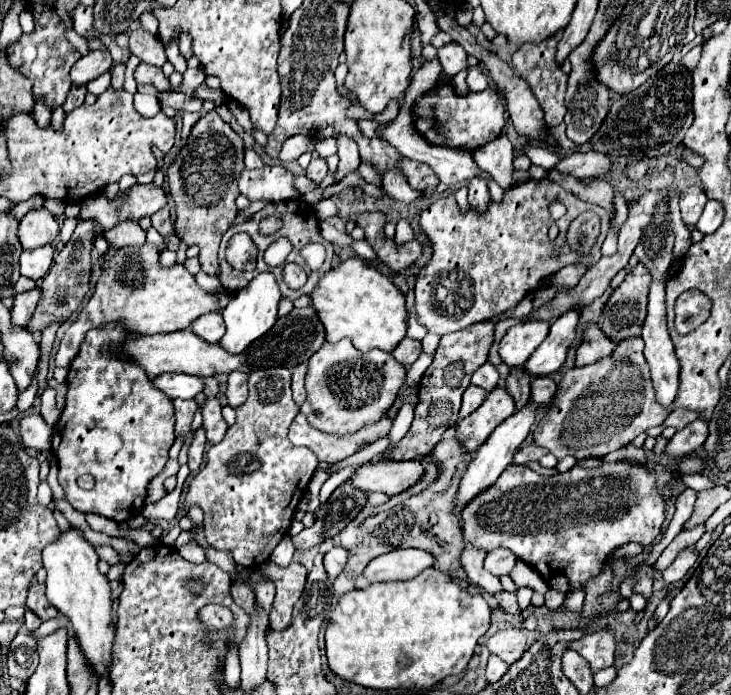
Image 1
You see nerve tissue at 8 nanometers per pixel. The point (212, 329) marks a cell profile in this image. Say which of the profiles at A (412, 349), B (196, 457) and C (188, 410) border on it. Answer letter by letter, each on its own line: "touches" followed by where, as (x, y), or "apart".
A: apart
B: apart
C: apart

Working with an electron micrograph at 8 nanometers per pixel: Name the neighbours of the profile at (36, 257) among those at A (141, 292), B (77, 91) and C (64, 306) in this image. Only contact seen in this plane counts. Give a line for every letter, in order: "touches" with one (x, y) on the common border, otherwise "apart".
A: apart
B: apart
C: touches (48, 271)

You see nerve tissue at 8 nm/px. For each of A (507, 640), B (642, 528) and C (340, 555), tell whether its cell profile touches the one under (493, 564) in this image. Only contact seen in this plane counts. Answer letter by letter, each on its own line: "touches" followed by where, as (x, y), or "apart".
A: apart
B: touches (507, 549)
C: apart

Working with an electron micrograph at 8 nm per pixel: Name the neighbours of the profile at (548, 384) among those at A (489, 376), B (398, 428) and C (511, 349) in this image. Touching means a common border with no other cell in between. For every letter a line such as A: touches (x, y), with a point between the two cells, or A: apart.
A: apart
B: apart
C: apart

